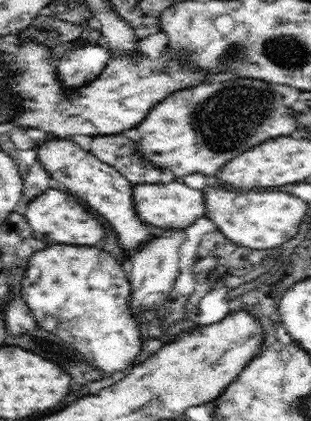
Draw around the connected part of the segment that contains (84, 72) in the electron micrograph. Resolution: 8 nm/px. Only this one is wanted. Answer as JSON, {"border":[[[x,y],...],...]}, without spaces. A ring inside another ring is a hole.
{"border":[[[85,43],[58,60],[57,74],[68,93],[97,78],[107,66],[111,56],[99,45]]]}

